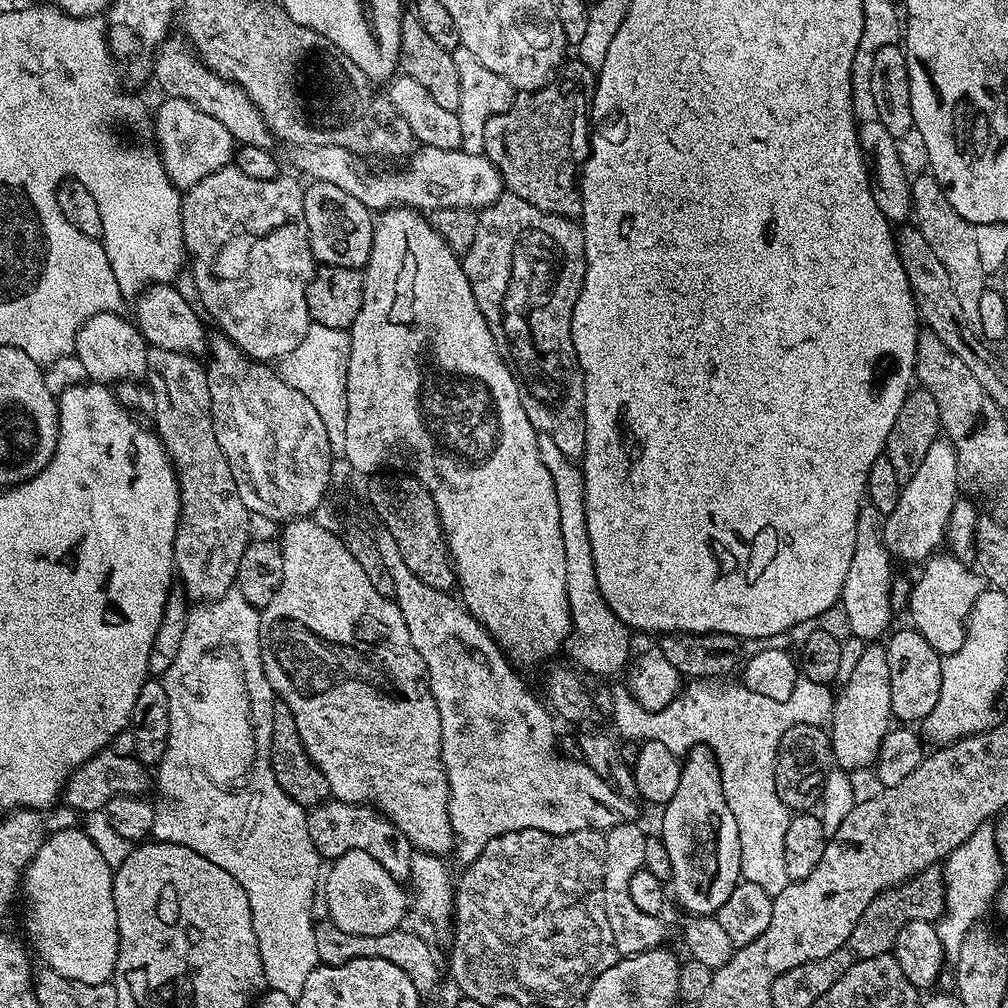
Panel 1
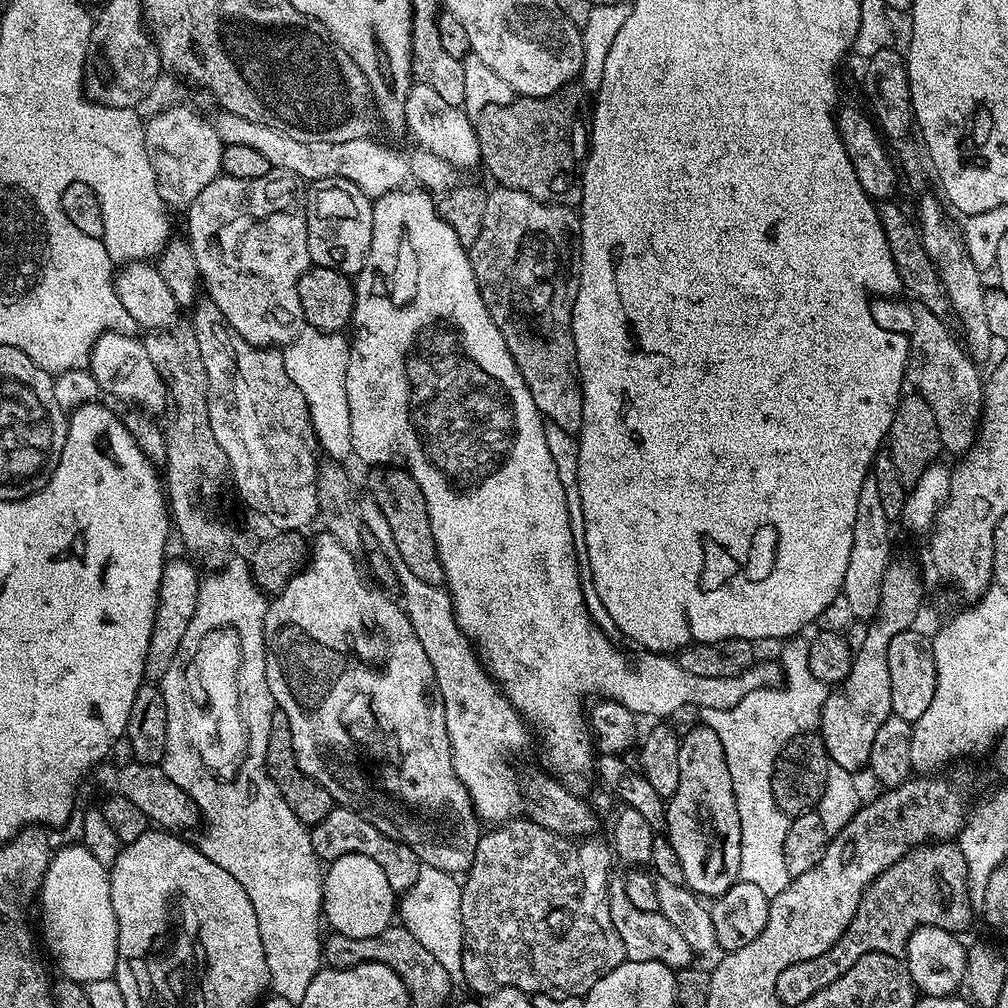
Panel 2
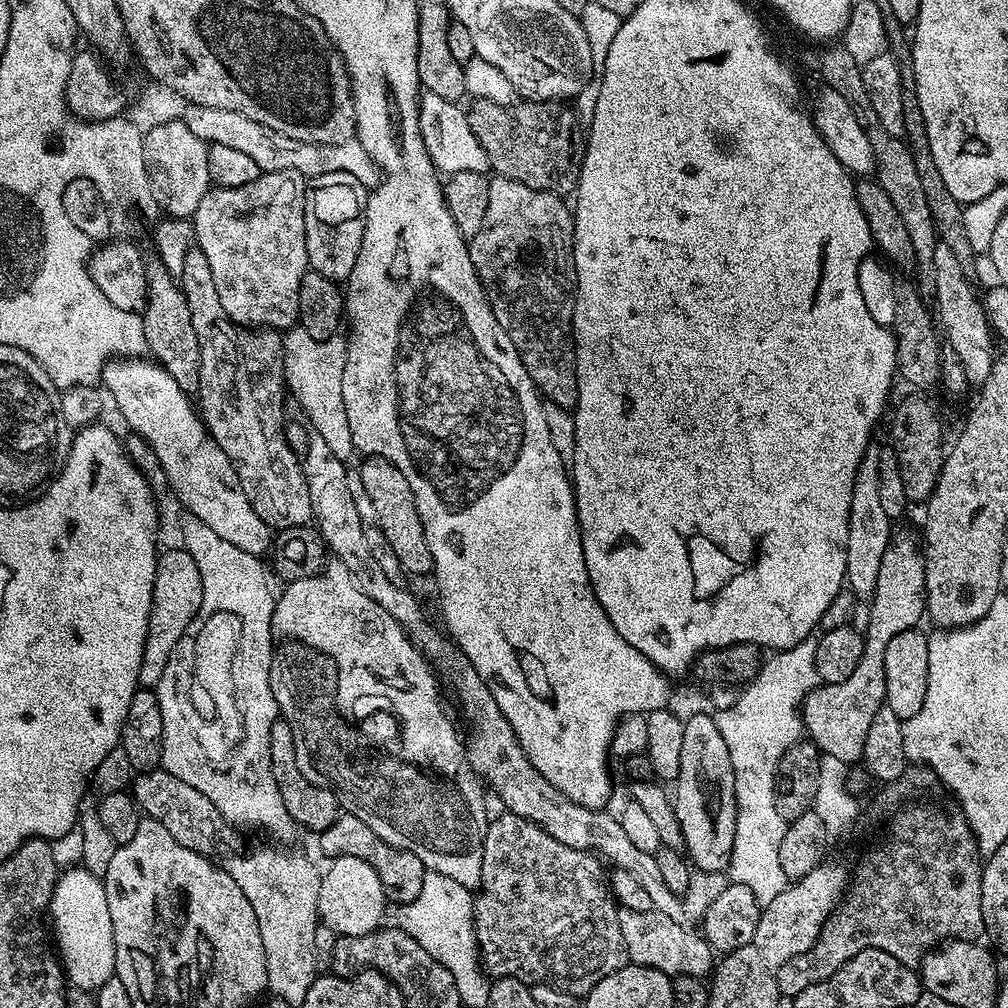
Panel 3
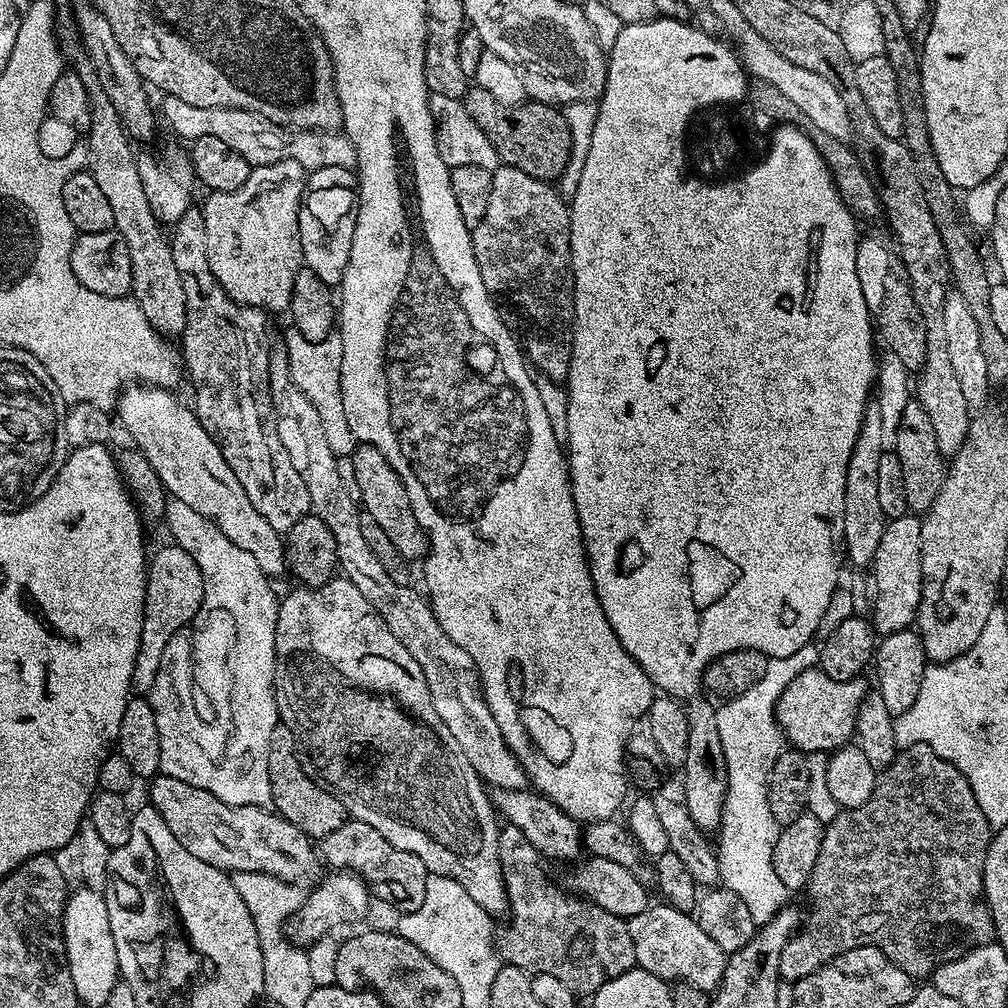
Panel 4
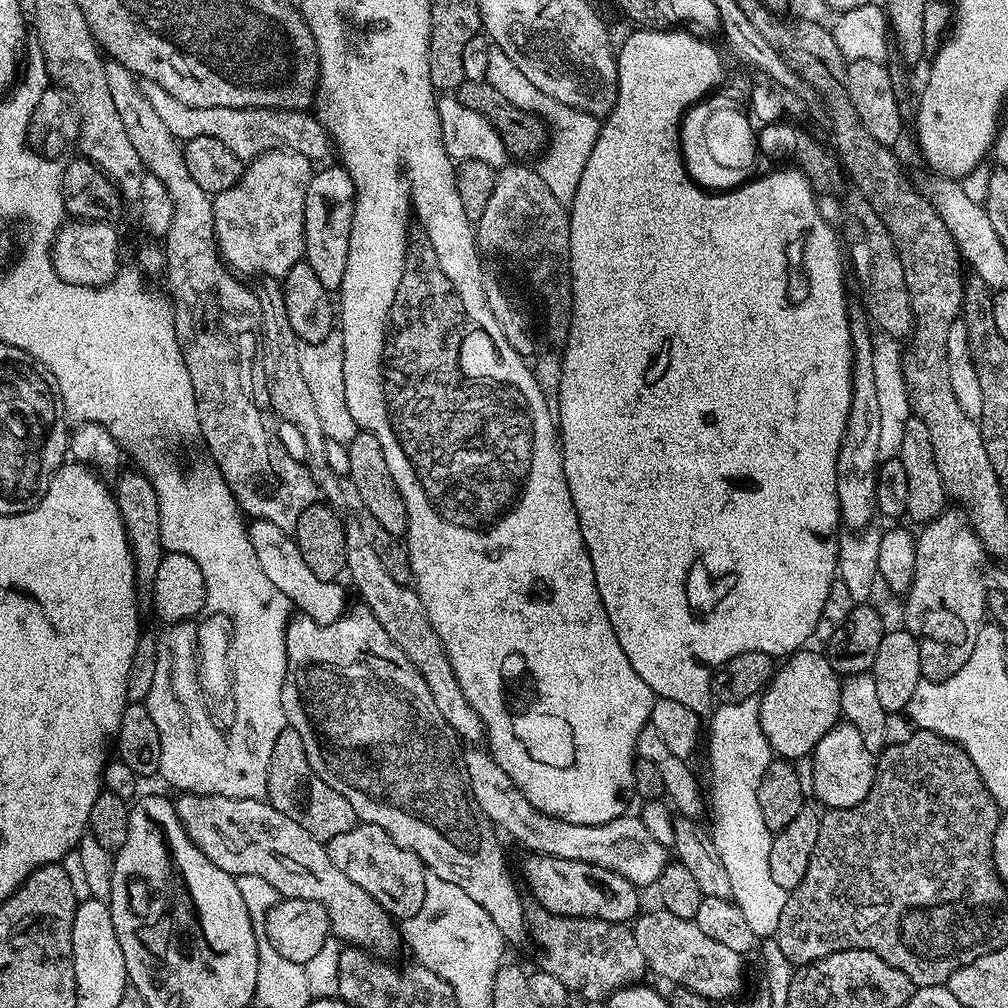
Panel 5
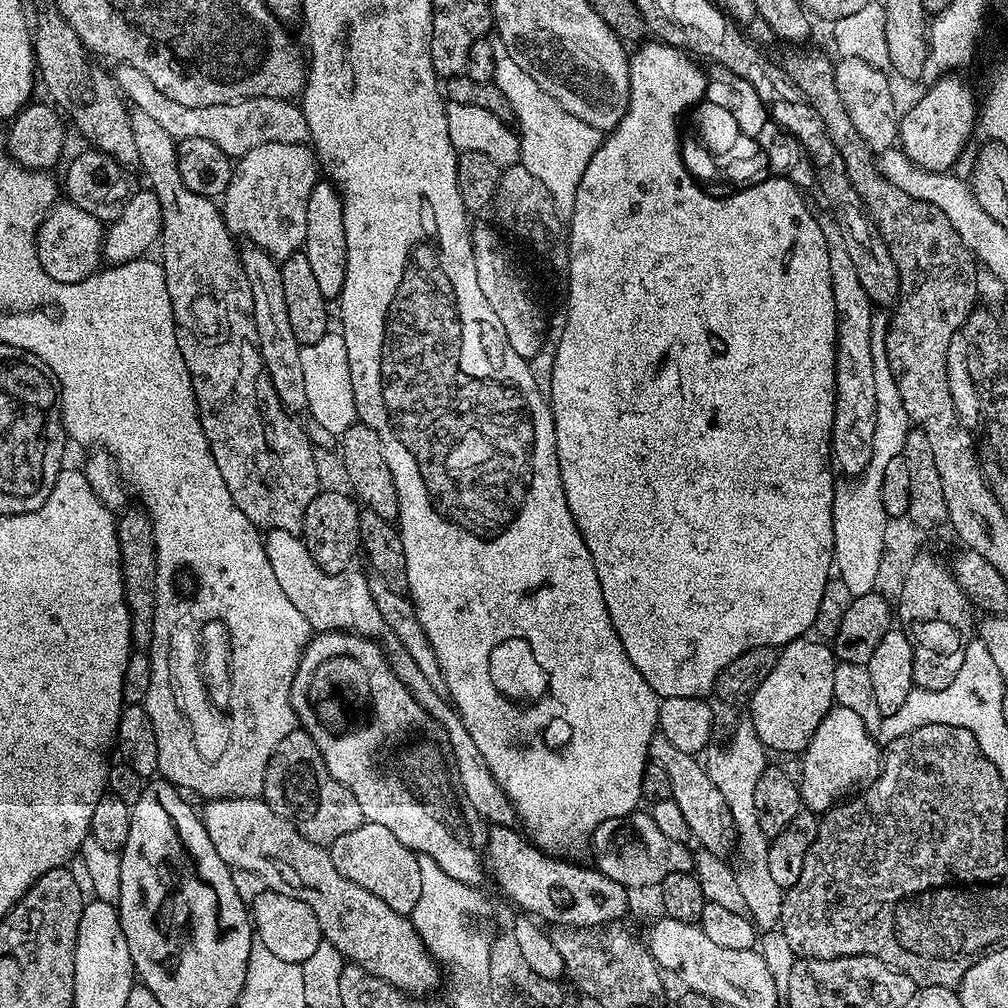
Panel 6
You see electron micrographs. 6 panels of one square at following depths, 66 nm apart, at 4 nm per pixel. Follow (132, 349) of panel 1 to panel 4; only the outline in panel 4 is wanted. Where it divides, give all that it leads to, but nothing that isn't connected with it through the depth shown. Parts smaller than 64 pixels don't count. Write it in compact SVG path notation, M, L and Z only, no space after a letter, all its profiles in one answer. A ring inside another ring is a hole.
M133 382L121 391L118 397L118 413L120 412L120 420L124 423L125 430L132 435L131 443L149 460L154 473L163 482L167 495L171 499L186 502L186 506L190 506L192 510L198 510L198 514L202 514L207 520L213 520L222 530L222 534L226 534L226 538L234 542L234 546L238 546L240 550L246 550L246 554L254 554L254 562L258 562L260 569L270 578L277 578L276 576L286 572L285 537L276 532L274 526L270 526L270 522L266 522L266 518L258 514L258 510L254 510L254 502L246 498L246 490L242 490L242 482L238 482L234 470L230 470L226 458L222 458L222 450L218 450L214 438L202 426L195 411L189 405L187 408L175 396L176 394L175 391L167 388L153 388L150 384L139 382Z

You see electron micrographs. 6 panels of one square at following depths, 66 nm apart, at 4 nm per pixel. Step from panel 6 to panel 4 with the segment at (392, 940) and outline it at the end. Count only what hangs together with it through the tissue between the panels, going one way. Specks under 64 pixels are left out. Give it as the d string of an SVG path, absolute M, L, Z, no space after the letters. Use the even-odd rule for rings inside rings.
M163 774L151 777L148 788L148 796L151 807L162 814L162 822L170 826L170 831L182 846L194 854L194 858L202 858L215 868L221 868L229 874L259 874L261 876L273 876L282 878L287 884L303 885L303 880L308 880L316 872L316 860L318 864L318 852L313 841L298 826L294 826L284 816L277 814L268 808L255 808L254 806L230 806L214 794L206 790L198 790L196 784L181 782L178 778L170 778Z

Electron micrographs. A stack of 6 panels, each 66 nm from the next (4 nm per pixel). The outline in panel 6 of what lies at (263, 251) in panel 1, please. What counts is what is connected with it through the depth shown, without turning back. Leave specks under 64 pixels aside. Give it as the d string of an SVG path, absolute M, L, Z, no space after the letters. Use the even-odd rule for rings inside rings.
M266 142L266 146L254 146L254 150L250 150L244 156L239 157L235 161L232 180L229 182L228 189L222 195L222 211L224 213L224 221L226 226L232 231L233 237L248 235L255 247L266 250L274 259L283 262L286 258L290 258L295 252L301 251L304 247L304 239L306 238L306 206L310 202L310 194L314 190L314 186L318 182L316 176L316 168L318 169L318 157L308 144L291 144L290 142Z

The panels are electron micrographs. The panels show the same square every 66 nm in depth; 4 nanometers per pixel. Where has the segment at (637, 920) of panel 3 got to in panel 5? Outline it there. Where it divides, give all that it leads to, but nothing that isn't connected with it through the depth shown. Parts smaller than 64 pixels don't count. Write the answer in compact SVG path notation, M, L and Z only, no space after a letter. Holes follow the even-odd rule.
M663 910L647 912L636 917L634 931L653 977L673 980L676 986L702 994L713 1002L723 1002L739 993L736 991L744 980L741 953L721 946L719 942L714 942L714 938L706 938L706 934L698 930L695 920L678 918Z

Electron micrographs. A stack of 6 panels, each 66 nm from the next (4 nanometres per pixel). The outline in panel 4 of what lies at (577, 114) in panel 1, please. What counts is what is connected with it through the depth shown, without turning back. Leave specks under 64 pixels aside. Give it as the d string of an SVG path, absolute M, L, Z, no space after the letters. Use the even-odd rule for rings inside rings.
M469 87L462 97L466 114L474 118L478 130L494 142L494 150L498 150L501 164L509 164L522 174L530 174L539 180L559 181L566 170L568 159L572 157L572 139L570 126L566 126L566 118L559 107L539 102L519 104L503 104L490 94L490 90Z

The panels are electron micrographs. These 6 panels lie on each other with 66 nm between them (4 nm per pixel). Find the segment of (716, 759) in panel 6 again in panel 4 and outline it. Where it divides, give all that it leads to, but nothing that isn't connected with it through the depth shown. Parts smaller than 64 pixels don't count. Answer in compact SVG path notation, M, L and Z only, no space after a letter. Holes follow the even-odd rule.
M815 643L802 646L802 650L797 650L794 654L790 654L786 658L771 658L766 666L766 674L762 674L762 682L758 682L750 690L746 690L746 694L735 696L733 700L723 701L716 709L716 717L718 718L718 734L722 738L722 750L726 758L726 770L728 771L728 792L724 798L724 817L720 819L720 827L718 835L720 835L720 848L718 844L718 855L720 858L720 880L723 887L729 888L734 894L738 894L738 898L742 898L742 902L746 902L747 908L750 910L750 918L754 918L757 926L770 922L775 916L789 903L790 893L786 886L782 886L782 882L778 879L778 874L774 874L774 846L776 839L781 830L781 825L776 823L774 814L770 810L770 802L768 801L768 779L770 778L770 770L774 770L774 762L778 762L780 753L785 751L786 739L783 730L780 728L779 722L776 720L776 704L783 691L795 680L796 675L802 674L808 668L815 668L820 662L820 649Z

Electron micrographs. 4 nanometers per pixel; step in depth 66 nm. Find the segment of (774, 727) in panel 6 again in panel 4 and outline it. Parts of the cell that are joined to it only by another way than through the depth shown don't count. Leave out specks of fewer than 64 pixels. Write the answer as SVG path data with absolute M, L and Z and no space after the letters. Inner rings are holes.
M819 667L808 668L796 675L776 704L776 720L783 730L787 743L799 752L833 752L845 747L855 735L857 710L864 700L865 691L854 690L848 681L838 683Z

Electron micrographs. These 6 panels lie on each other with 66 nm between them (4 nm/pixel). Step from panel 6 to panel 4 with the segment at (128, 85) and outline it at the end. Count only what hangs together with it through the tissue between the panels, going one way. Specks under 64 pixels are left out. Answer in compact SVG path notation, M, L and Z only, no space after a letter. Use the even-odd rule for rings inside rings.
M164 96L162 102L164 102L163 123L165 120L186 142L193 142L201 137L217 137L220 141L226 142L231 150L237 151L242 158L246 158L246 162L251 166L261 168L274 162L293 160L298 162L298 166L302 166L309 173L326 170L326 166L342 166L343 168L351 169L356 167L356 148L348 141L347 136L339 131L316 132L312 128L283 128L280 124L275 124L266 118L262 118L256 112L247 112L237 108L190 106L190 102L182 102L182 98L174 98L173 96Z

